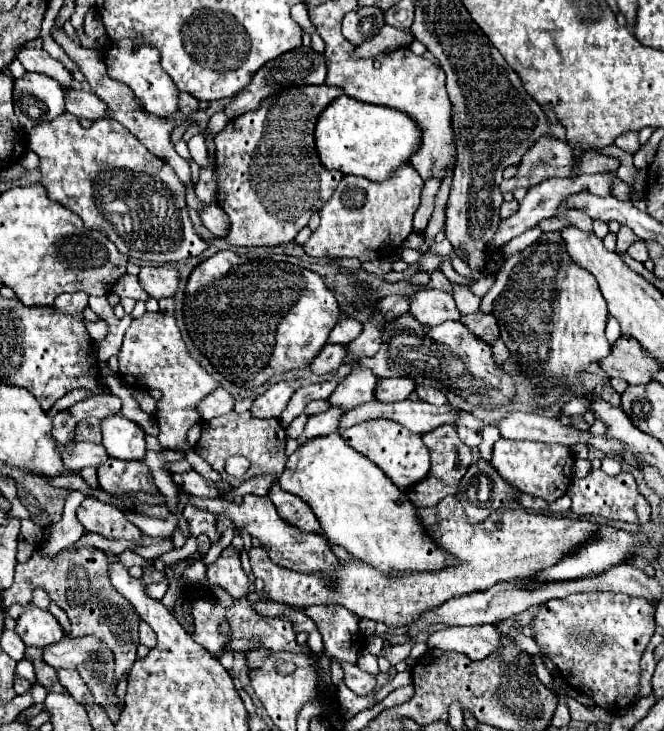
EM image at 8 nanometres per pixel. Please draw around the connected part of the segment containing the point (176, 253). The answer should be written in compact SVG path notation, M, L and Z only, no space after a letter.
M65 112L50 121L50 124L32 128L28 134L28 148L40 158L38 168L42 172L42 186L48 190L48 196L76 212L86 228L94 228L110 238L122 254L146 264L166 264L198 256L206 250L208 244L194 232L194 226L188 218L184 188L174 170L146 150L116 120L96 120L90 128L84 128L80 118Z

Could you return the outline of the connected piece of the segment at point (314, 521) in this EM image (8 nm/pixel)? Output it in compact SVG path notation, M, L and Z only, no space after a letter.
M272 484L270 492L268 492L268 498L276 506L280 518L284 522L288 522L290 526L296 526L296 528L306 530L306 532L318 532L320 530L318 518L314 516L312 508L302 498L280 490L278 484Z

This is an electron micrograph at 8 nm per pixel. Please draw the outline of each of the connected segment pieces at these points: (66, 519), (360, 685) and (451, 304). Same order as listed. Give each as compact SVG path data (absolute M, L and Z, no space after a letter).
M71 491L70 494L66 496L62 520L56 522L54 526L50 526L50 528L46 530L46 536L44 536L42 544L40 544L44 556L54 558L60 550L68 548L70 544L74 544L76 540L82 538L84 528L82 528L82 524L80 524L78 518L76 518L76 510L78 510L78 506L80 506L86 498L88 498L88 494L80 491Z
M342 664L344 668L344 684L356 694L368 694L376 686L376 676L360 670L356 664Z
M420 290L412 296L410 314L422 324L440 324L444 320L460 320L460 312L450 292Z

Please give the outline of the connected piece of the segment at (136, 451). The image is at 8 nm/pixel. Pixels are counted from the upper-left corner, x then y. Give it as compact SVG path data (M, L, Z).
M120 412L106 416L100 424L102 430L102 444L106 452L112 458L120 460L142 460L146 454L146 444L144 444L144 430L124 418Z

